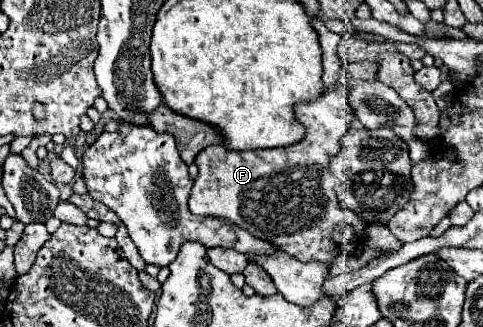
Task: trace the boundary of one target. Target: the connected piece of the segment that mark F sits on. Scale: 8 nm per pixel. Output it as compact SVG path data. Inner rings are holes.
M348 64L332 92L322 94L318 100L310 104L298 104L296 118L306 126L306 138L294 146L274 148L274 150L248 150L248 152L226 150L224 146L204 148L196 156L196 164L200 172L192 184L190 198L188 198L190 212L198 216L228 218L230 222L248 230L252 236L258 236L260 240L278 246L282 252L298 258L300 262L324 262L328 268L332 268L334 258L342 254L358 252L358 246L364 238L364 230L368 224L358 214L340 206L334 188L336 180L332 178L332 172L328 168L330 158L340 152L340 138L344 136L346 128L350 128L354 120L354 112L346 106L342 94L348 90L348 82L352 78L376 80L376 64Z

